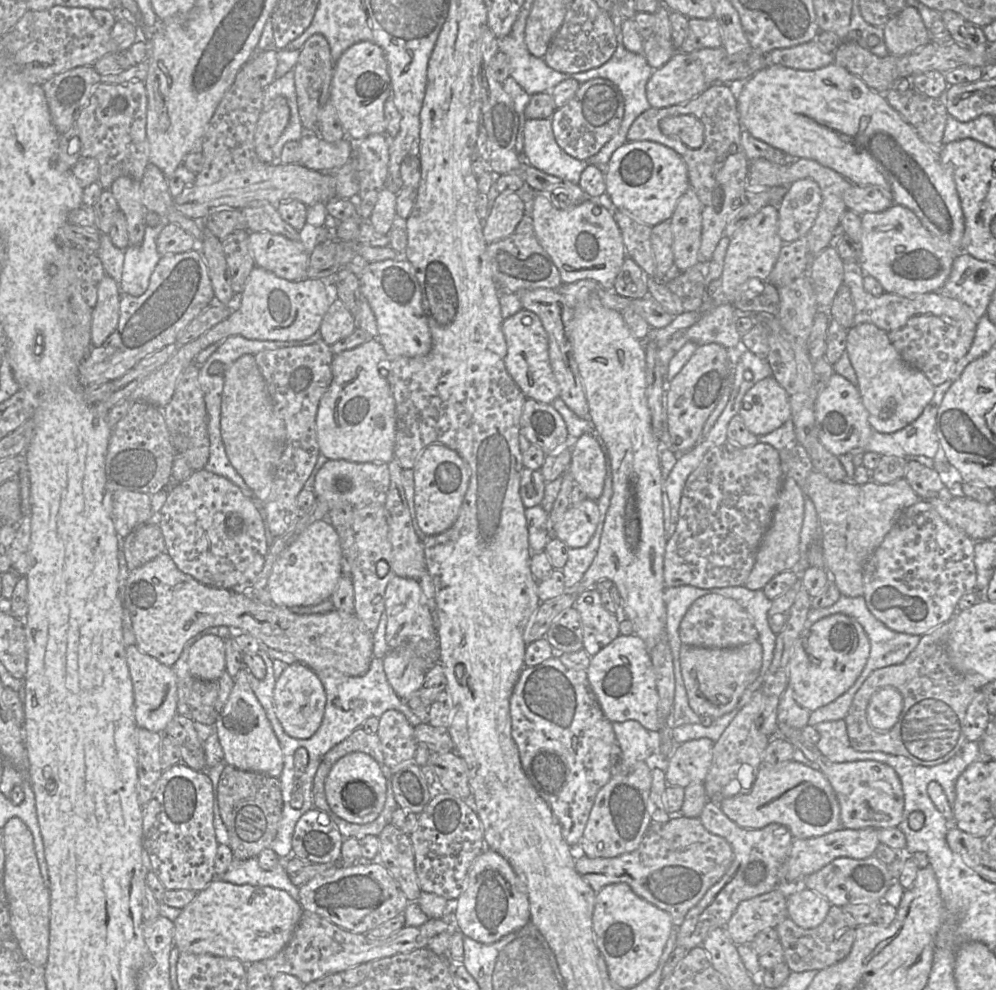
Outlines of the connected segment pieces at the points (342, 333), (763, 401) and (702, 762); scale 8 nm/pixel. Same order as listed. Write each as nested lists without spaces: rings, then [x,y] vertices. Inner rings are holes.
[[[335,300],[331,303],[325,314],[319,332],[322,341],[332,345],[349,335],[357,329],[356,321],[346,306],[340,301]]]
[[[764,378],[747,391],[738,415],[753,434],[769,434],[791,418],[788,394],[775,378]]]
[[[708,738],[677,745],[666,762],[667,784],[686,788],[693,783],[703,783],[712,764],[713,748],[714,742]]]

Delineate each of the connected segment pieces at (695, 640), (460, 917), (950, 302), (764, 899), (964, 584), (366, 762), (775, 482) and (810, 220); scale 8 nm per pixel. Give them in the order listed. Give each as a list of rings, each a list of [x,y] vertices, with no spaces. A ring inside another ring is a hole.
[[[707,594],[689,607],[680,626],[679,636],[683,644],[729,649],[758,640],[758,631],[750,614],[737,601],[719,594]]]
[[[486,847],[470,869],[467,886],[453,904],[454,927],[475,941],[490,944],[530,922],[530,903],[525,885],[511,864]]]
[[[858,259],[844,261],[843,283],[850,289],[853,299],[854,325],[872,323],[883,329],[906,363],[924,373],[935,387],[946,382],[957,363],[969,352],[975,338],[979,319],[972,309],[939,292],[914,298],[888,292],[874,296],[863,286],[865,275]]]
[[[775,888],[742,901],[726,925],[736,945],[750,944],[757,934],[776,928],[787,917],[787,892]]]
[[[927,500],[907,508],[863,571],[863,597],[873,616],[892,631],[923,636],[949,621],[960,598],[976,590],[975,541],[947,524]]]
[[[353,752],[338,760],[325,781],[325,794],[331,810],[353,824],[375,821],[382,812],[387,796],[386,778],[378,762],[363,752]]]
[[[726,441],[706,452],[682,491],[678,522],[665,550],[665,586],[690,585],[702,589],[744,586],[763,536],[772,522],[784,476],[780,452],[769,444],[759,442],[741,446]]]
[[[812,179],[791,183],[777,206],[778,234],[784,243],[805,237],[817,218],[821,204],[821,190]]]

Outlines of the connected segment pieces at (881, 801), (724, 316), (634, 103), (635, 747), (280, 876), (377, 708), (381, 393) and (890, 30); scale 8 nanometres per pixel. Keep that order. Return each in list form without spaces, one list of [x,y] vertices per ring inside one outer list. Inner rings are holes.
[[[778,724],[775,737],[800,749],[808,760],[817,764],[817,769],[824,774],[835,791],[840,805],[843,828],[893,828],[902,822],[904,794],[901,781],[891,766],[874,760],[831,762],[822,755],[815,744],[804,739],[799,729],[791,728],[785,724]]]
[[[725,303],[715,306],[687,331],[676,332],[672,339],[657,351],[657,359],[659,364],[664,366],[666,379],[669,361],[687,342],[697,346],[717,343],[727,349],[741,346],[736,320],[735,307],[731,303]]]
[[[617,43],[614,54],[602,66],[581,73],[564,73],[565,76],[574,78],[580,84],[596,78],[608,79],[617,86],[622,98],[624,113],[619,130],[596,155],[587,160],[590,165],[605,170],[614,151],[627,142],[627,133],[632,123],[639,115],[651,108],[646,96],[646,85],[653,72],[654,69],[642,53],[628,51],[623,43]]]
[[[629,720],[612,723],[616,743],[629,767],[659,757],[660,733],[645,729],[639,722]]]
[[[234,858],[227,871],[217,878],[237,885],[250,884],[277,888],[299,901],[299,887],[291,882],[282,865],[273,869],[263,869],[256,858],[246,860]]]
[[[381,658],[372,659],[370,669],[364,676],[345,676],[334,669],[314,670],[314,672],[324,686],[327,703],[322,723],[311,738],[296,739],[287,735],[275,712],[273,712],[270,702],[261,696],[257,697],[280,743],[283,755],[283,770],[278,778],[283,798],[282,817],[276,837],[270,846],[270,849],[280,858],[293,853],[292,836],[300,817],[311,809],[317,809],[314,807],[312,795],[313,782],[317,769],[328,751],[349,737],[356,729],[361,728],[368,718],[380,718],[387,710],[392,709],[401,712],[414,727],[424,723],[396,694],[388,682]]]
[[[377,339],[334,356],[332,382],[316,416],[320,453],[328,460],[388,464],[395,459],[396,406],[386,379],[389,359]]]
[[[905,7],[883,27],[884,42],[891,55],[909,54],[931,42],[929,29],[917,9]]]

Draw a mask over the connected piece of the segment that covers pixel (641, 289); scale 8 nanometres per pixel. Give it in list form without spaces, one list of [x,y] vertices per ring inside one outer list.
[[[626,258],[618,273],[613,292],[627,298],[645,298],[648,296],[649,276],[632,259]]]

